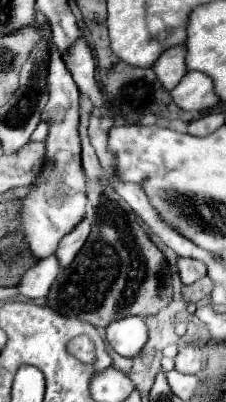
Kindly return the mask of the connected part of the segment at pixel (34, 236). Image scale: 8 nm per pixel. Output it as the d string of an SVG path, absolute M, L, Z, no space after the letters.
M53 51L53 59L49 61L49 101L47 107L43 111L45 121L51 125L49 127L49 135L47 135L47 161L45 161L45 171L43 175L39 175L37 183L33 185L33 191L23 199L23 209L21 209L21 233L25 235L33 257L45 259L49 255L55 253L59 241L73 231L73 227L85 217L87 213L87 195L85 195L85 173L83 173L83 165L81 165L81 143L79 143L79 89L73 81L73 77L69 75L63 59L57 55L57 51Z

